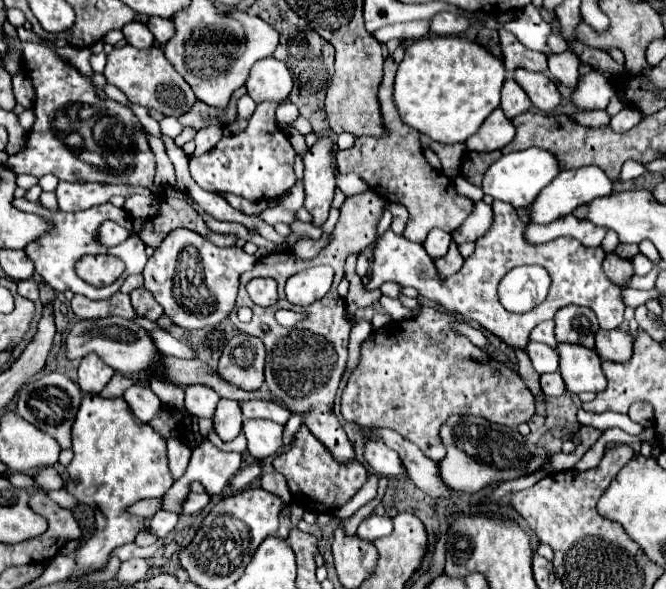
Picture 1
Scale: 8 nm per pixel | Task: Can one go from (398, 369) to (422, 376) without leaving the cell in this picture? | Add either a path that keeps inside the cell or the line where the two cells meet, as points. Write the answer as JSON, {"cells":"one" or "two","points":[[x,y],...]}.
{"cells":"one","points":[[410,375]]}

